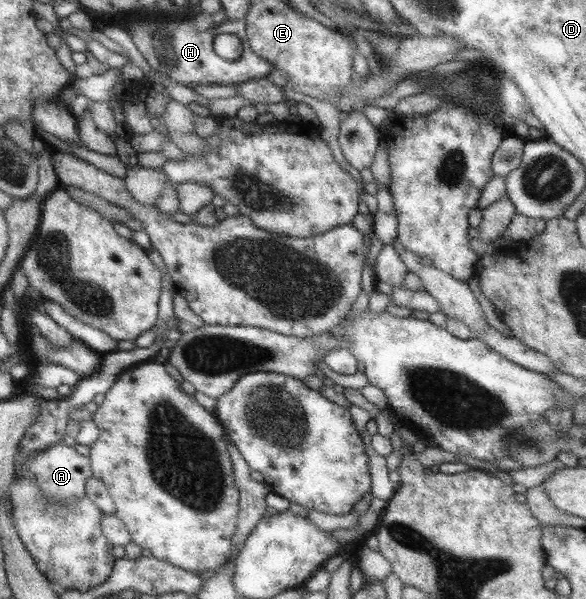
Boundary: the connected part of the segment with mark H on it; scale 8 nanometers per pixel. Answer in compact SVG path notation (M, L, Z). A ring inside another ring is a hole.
M202 16L186 20L137 20L129 26L133 42L148 61L149 67L175 85L183 84L188 88L208 85L241 85L254 79L266 78L273 65L253 52L250 47L244 18L241 20L221 20L218 18L213 28L199 31L195 21ZM218 34L234 34L243 43L242 55L237 60L227 60L215 52L213 41Z

